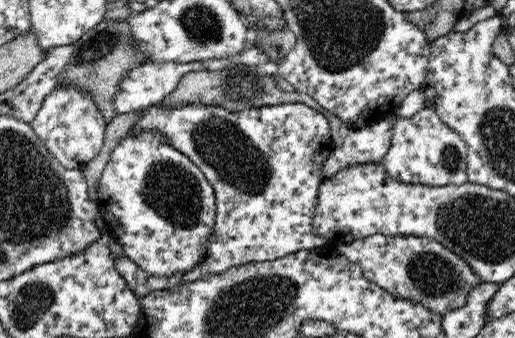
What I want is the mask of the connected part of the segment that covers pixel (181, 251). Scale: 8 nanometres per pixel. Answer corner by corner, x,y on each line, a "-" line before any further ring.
158,132
126,136
110,153
99,179
97,207
105,229
124,250
124,255
150,276
173,276
190,271
201,261
205,243
214,227
216,204
214,188
200,168
186,155
161,141

